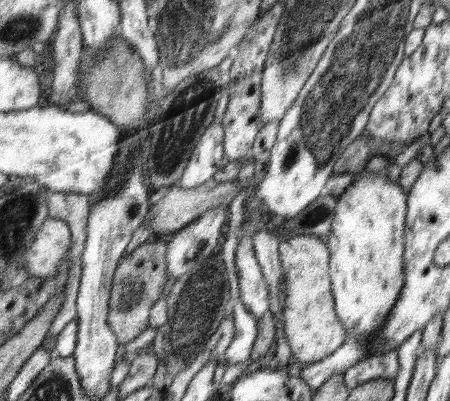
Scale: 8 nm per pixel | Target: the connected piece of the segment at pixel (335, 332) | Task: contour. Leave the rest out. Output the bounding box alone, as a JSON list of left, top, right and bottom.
[278,235,347,364]

